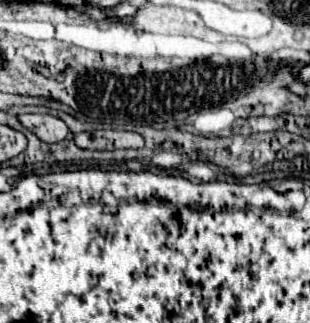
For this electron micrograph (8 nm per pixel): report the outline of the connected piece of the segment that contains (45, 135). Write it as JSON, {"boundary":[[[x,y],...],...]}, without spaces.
{"boundary":[[[19,114],[19,122],[47,144],[65,140],[69,132],[67,124],[51,114]]]}

